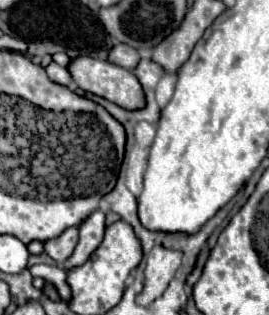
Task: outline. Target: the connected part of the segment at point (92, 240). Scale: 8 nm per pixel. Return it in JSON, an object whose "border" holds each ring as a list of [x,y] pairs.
{"border":[[[95,210],[85,222],[79,224],[79,244],[73,252],[73,256],[65,262],[65,268],[73,268],[83,264],[91,252],[101,244],[105,232],[105,214],[101,210]]]}

